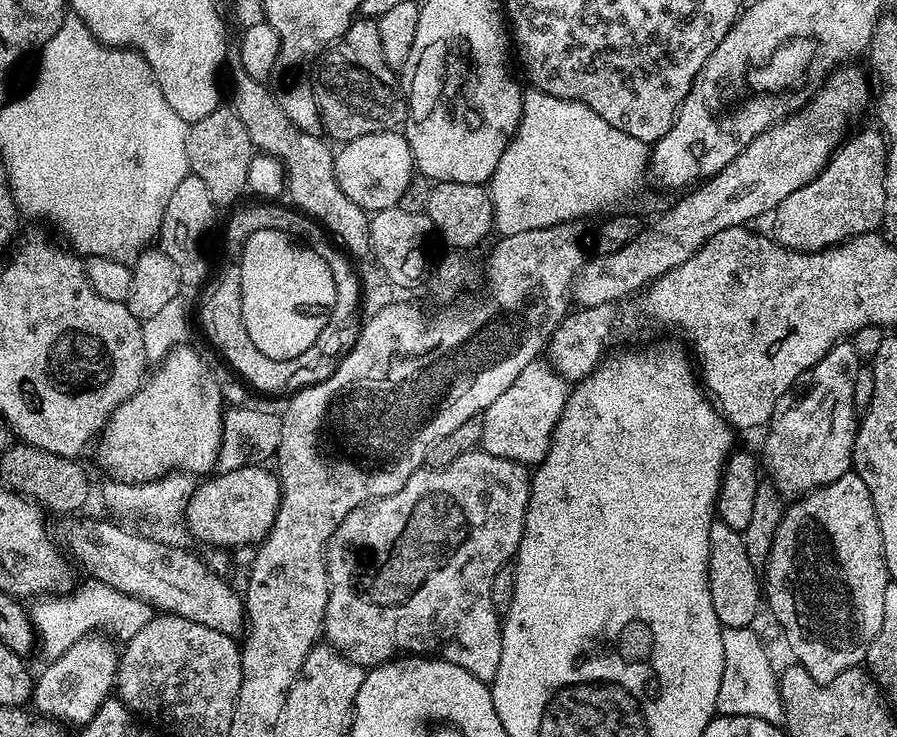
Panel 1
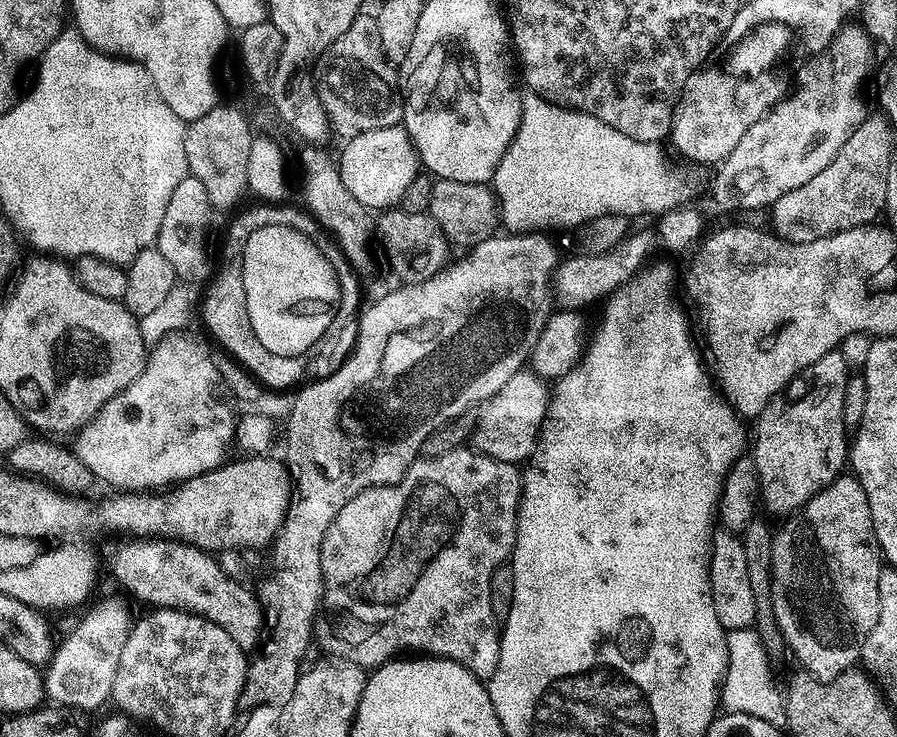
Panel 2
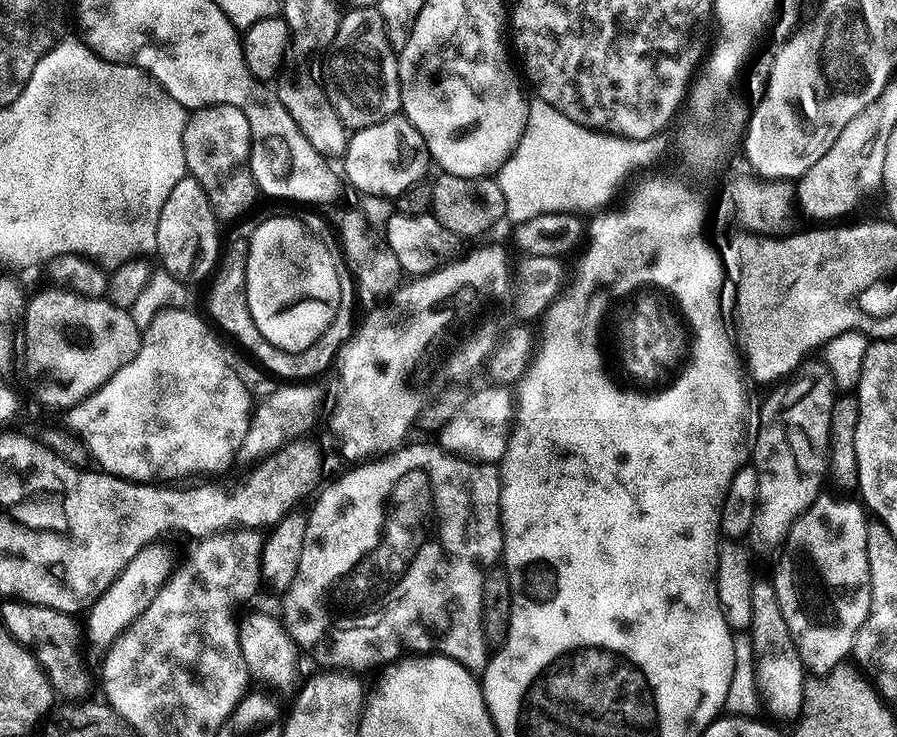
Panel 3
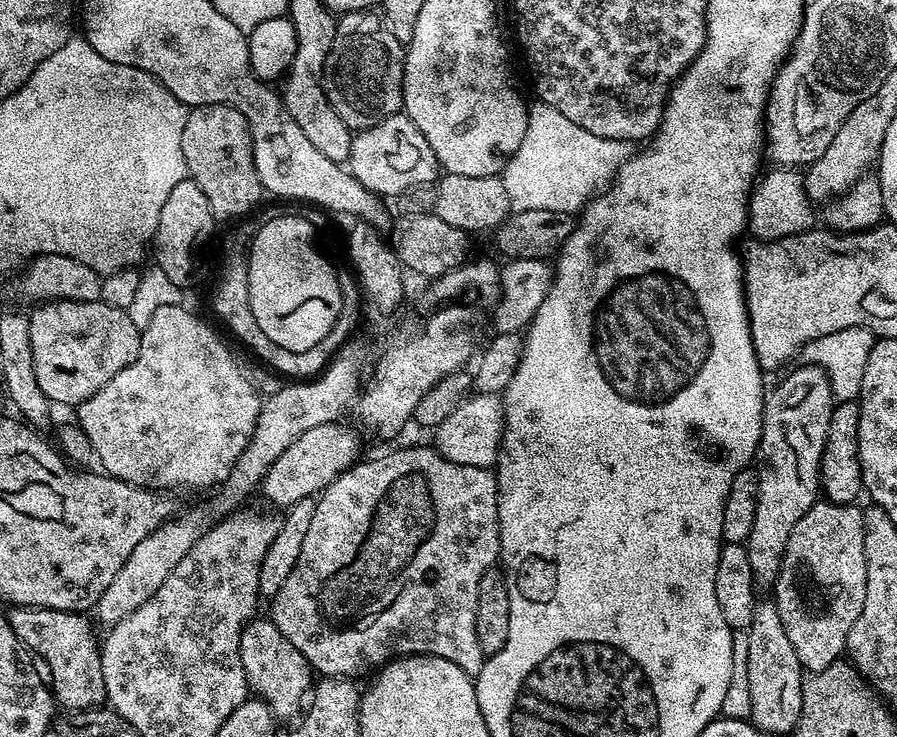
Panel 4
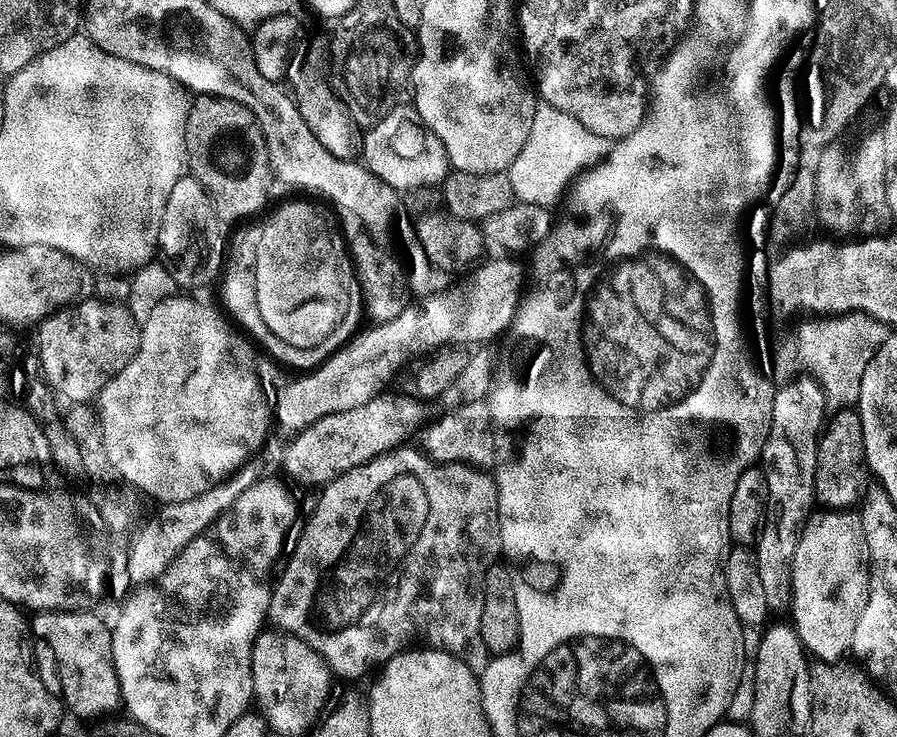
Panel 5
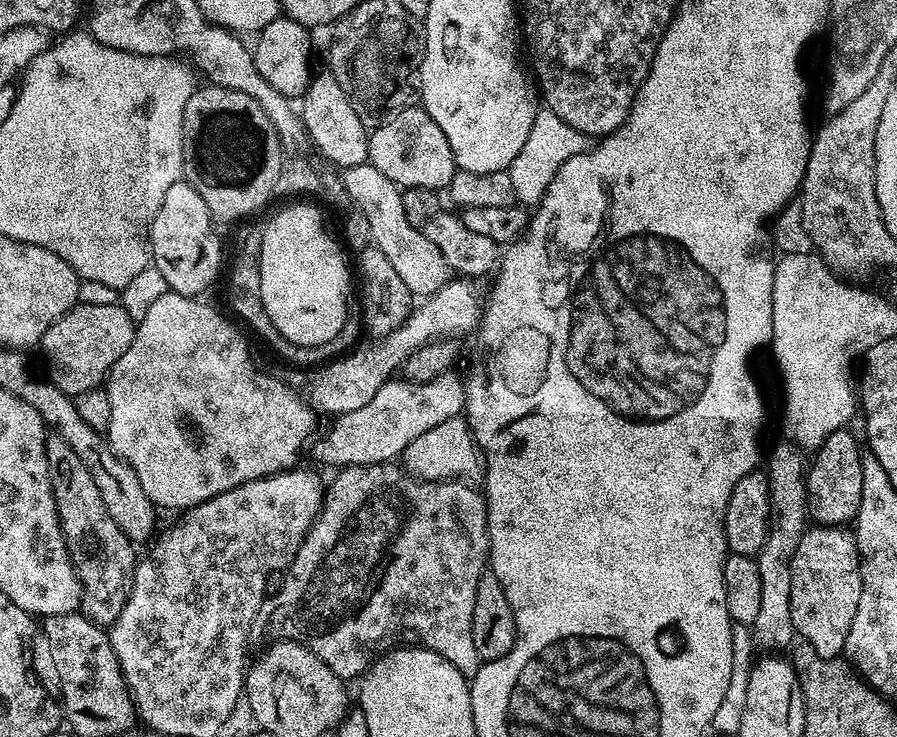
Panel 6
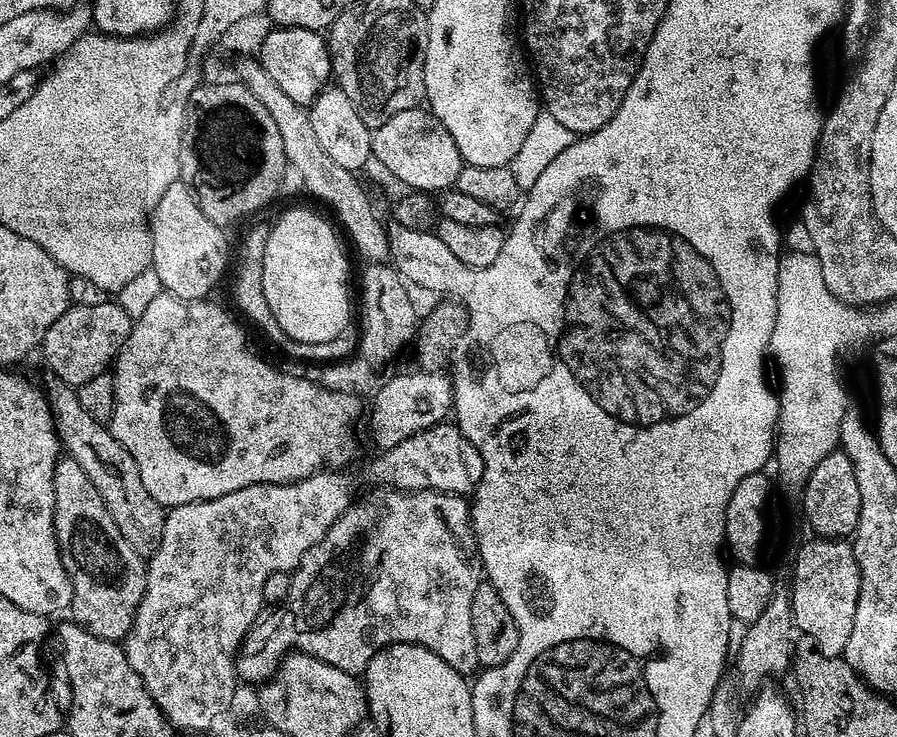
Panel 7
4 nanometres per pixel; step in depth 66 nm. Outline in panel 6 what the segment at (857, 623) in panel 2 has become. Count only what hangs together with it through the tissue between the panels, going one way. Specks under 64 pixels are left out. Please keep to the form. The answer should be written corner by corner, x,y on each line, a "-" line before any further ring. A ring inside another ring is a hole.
848,526
809,527
798,542
798,550
794,550
790,574
790,614
795,635
822,658
831,660
839,657
846,646
846,634
850,634
854,614
858,614
858,598
862,598
862,574
855,531

